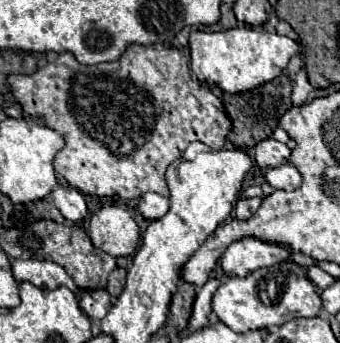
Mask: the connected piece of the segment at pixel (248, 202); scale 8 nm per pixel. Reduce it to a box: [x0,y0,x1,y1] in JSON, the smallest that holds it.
[235,197,261,219]

